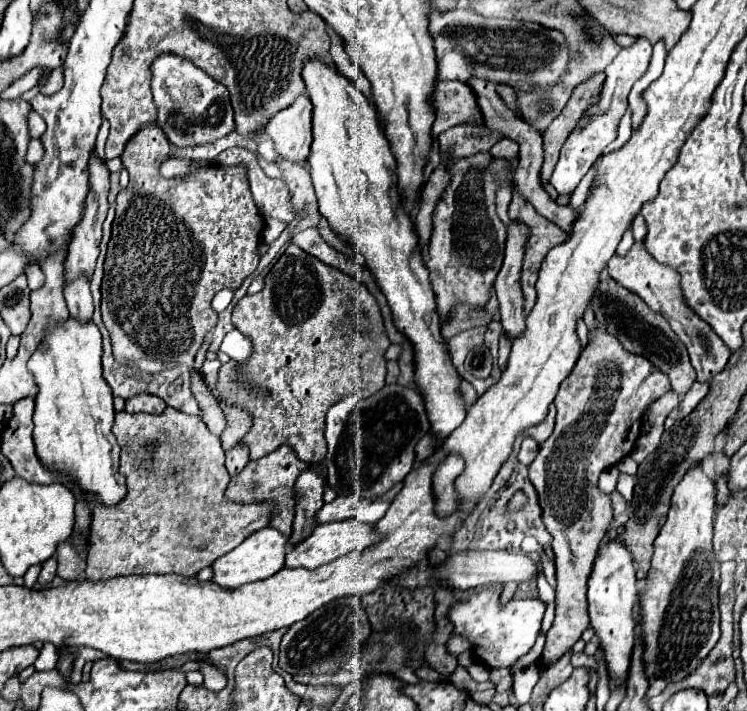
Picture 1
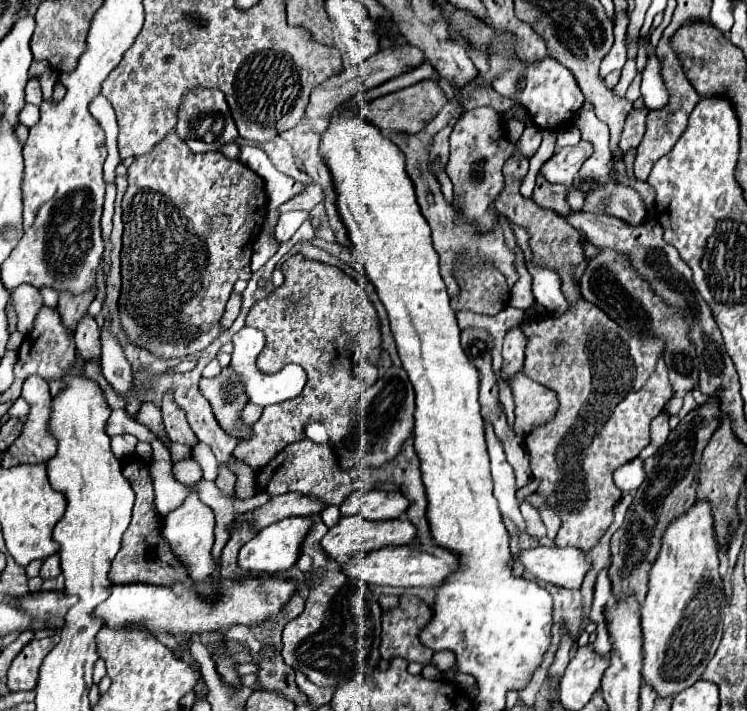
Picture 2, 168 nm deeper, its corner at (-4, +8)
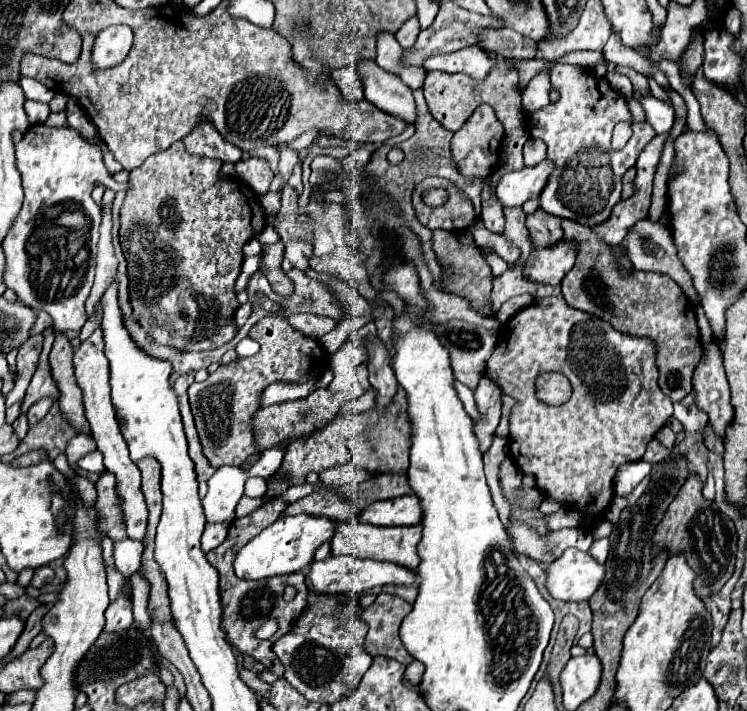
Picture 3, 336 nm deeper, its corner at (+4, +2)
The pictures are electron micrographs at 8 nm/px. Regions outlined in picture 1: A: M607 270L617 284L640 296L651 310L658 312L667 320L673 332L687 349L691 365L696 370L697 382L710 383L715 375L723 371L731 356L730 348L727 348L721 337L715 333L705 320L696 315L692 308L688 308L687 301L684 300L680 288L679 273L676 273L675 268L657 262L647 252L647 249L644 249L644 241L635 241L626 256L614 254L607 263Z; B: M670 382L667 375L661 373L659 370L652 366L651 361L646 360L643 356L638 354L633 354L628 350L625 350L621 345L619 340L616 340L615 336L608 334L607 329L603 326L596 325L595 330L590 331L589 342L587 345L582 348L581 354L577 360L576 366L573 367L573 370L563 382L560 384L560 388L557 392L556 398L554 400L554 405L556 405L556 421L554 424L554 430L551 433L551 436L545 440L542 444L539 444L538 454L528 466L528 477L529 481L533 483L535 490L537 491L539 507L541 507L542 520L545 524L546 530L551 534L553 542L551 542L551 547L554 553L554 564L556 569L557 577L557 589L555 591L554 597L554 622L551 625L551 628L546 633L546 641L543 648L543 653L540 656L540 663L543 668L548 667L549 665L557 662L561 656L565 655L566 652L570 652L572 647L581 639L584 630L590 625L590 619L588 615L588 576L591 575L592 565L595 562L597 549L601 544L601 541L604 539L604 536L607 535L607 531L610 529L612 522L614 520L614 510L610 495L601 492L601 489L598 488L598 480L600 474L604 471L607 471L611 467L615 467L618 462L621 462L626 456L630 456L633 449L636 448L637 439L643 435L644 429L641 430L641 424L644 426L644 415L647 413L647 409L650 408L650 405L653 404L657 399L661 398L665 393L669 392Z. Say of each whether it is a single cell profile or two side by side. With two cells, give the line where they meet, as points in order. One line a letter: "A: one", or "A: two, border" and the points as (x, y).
A: one
B: one

